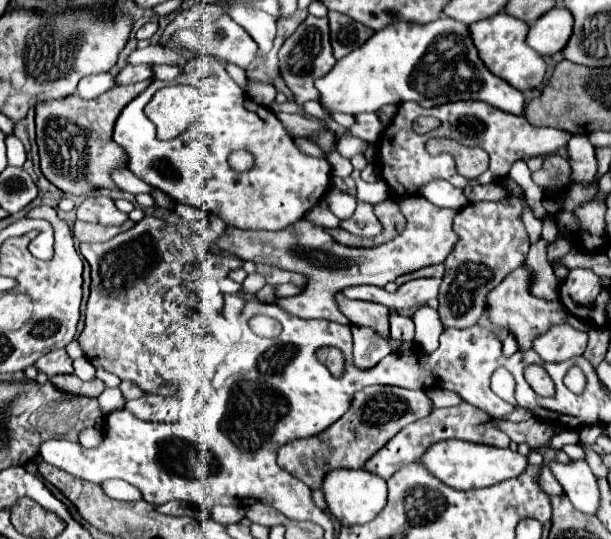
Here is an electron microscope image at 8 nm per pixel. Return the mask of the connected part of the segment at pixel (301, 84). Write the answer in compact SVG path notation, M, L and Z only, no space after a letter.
M308 16L298 26L298 30L284 42L284 46L278 52L278 60L280 60L280 76L284 78L286 86L290 88L296 104L304 104L308 100L320 100L318 90L314 88L314 80L326 76L332 70L332 66L336 64L336 58L332 56L332 46L330 46L328 18Z

